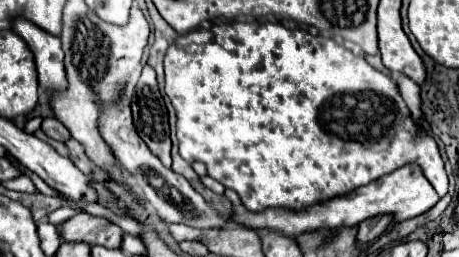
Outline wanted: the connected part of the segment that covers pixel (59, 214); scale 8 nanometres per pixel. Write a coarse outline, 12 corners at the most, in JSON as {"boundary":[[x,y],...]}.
{"boundary":[[59,207],[49,213],[47,221],[61,225],[75,215],[71,207]]}

